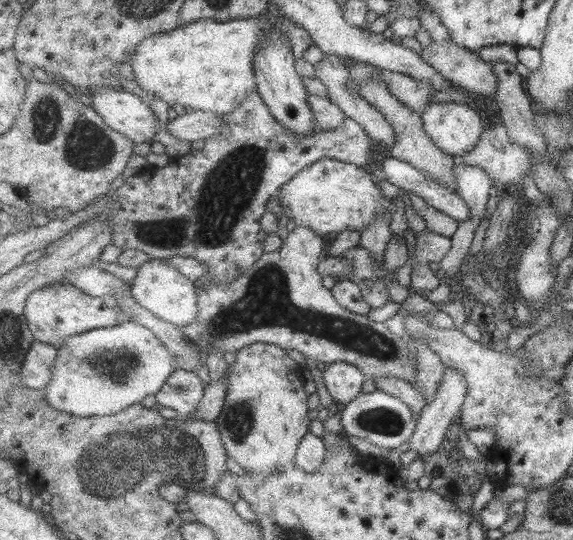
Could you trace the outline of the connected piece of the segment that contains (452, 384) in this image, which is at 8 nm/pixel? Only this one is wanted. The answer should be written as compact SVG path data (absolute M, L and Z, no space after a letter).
M448 368L438 395L422 410L415 434L410 439L410 449L418 454L430 455L444 443L448 427L462 411L467 398L468 379L456 369Z

